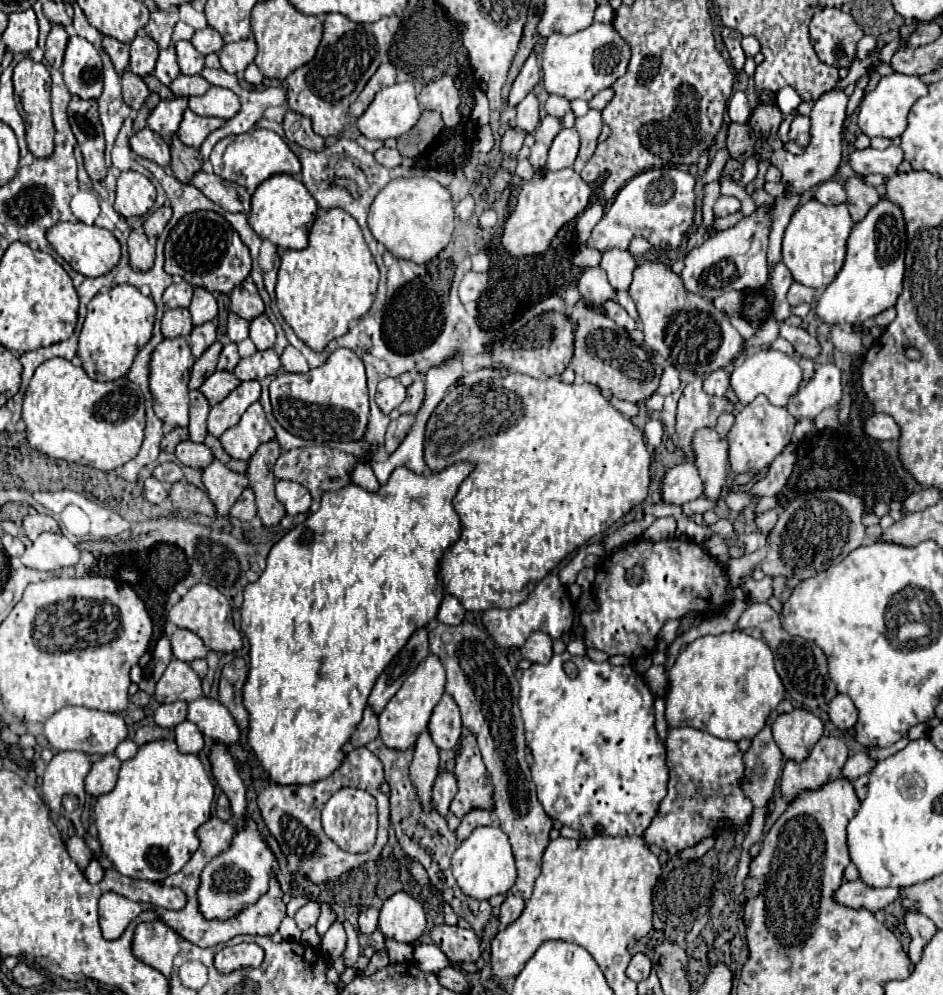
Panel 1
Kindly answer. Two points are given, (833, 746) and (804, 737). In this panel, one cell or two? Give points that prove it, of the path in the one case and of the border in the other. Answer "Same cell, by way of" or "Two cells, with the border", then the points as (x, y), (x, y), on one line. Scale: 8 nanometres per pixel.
Two cells, with the border (784, 760), (791, 759), (797, 762), (802, 762), (811, 753), (813, 746), (816, 745), (816, 743), (825, 734)

